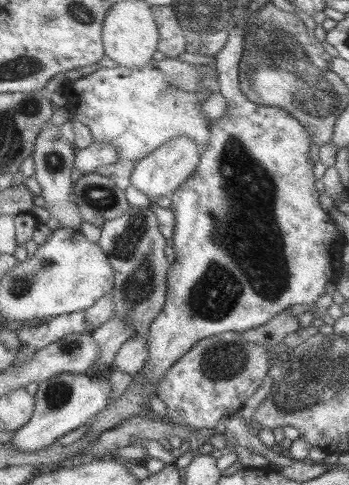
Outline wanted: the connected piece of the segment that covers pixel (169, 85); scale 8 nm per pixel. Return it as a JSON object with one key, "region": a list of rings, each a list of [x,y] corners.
{"region":[[[168,58],[152,60],[135,69],[99,67],[75,80],[64,79],[59,91],[65,98],[69,114],[89,130],[93,142],[117,148],[114,163],[132,161],[135,164],[175,136],[187,136],[197,144],[199,151],[205,148],[210,121],[204,121],[197,104],[202,103],[211,91],[201,91],[199,87],[201,66]]]}

